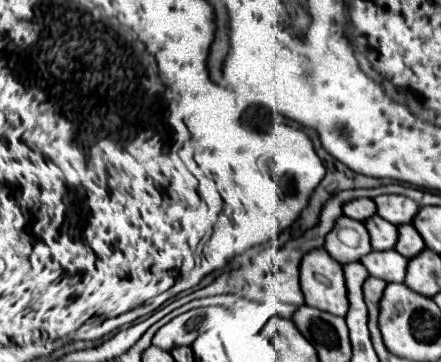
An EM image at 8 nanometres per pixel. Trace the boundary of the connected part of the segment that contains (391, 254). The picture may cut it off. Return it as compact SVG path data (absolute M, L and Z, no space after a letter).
M372 250L370 254L362 256L360 262L366 264L366 270L374 278L382 278L386 282L402 282L406 276L408 258L400 256L396 250L384 250L384 252Z

